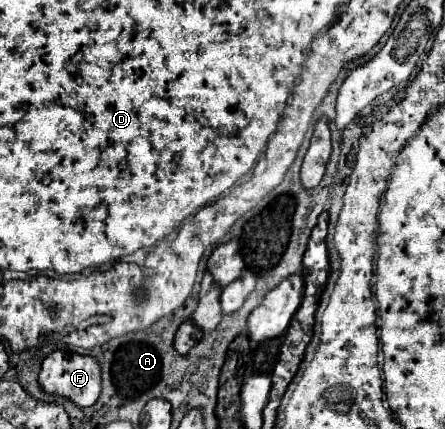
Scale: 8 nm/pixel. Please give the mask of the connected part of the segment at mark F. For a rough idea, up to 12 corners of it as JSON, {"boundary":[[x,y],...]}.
{"boundary":[[54,351],[42,361],[44,393],[92,407],[100,367],[92,357]]}

